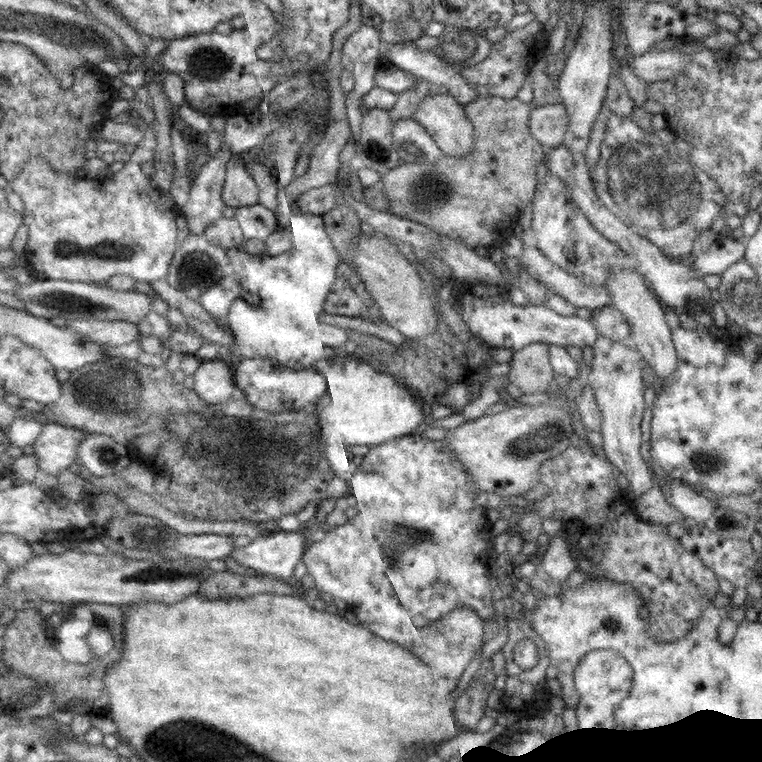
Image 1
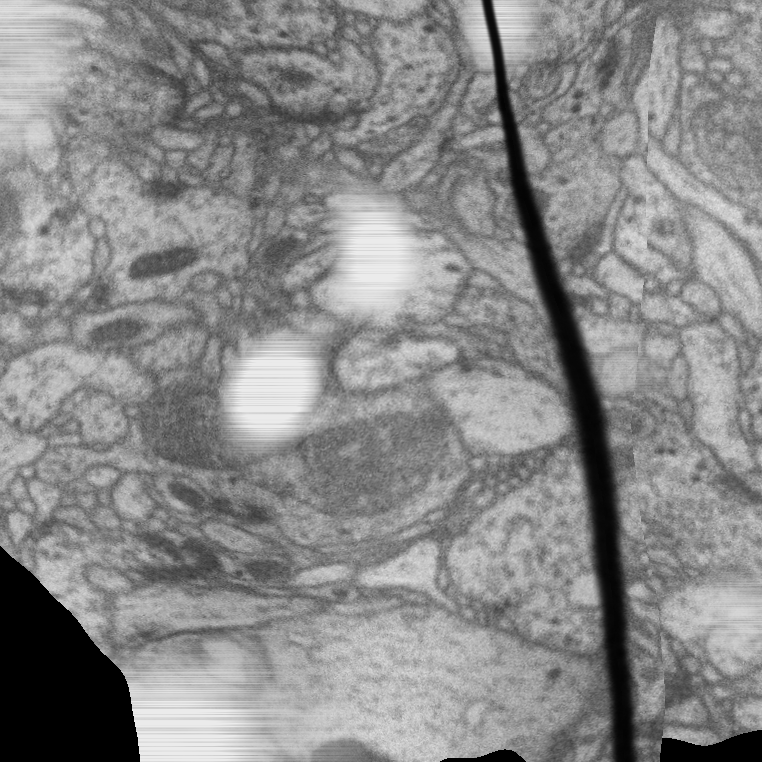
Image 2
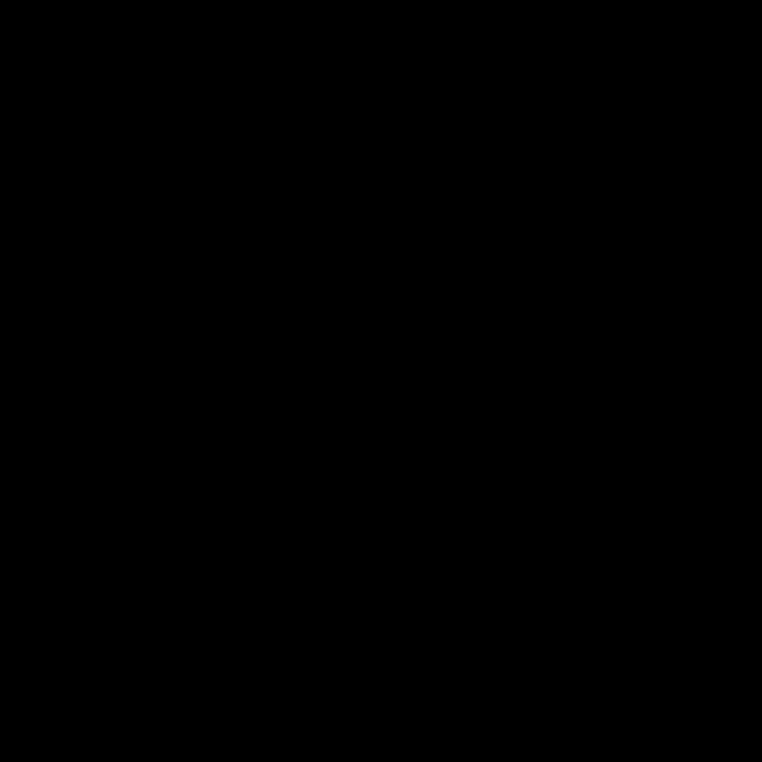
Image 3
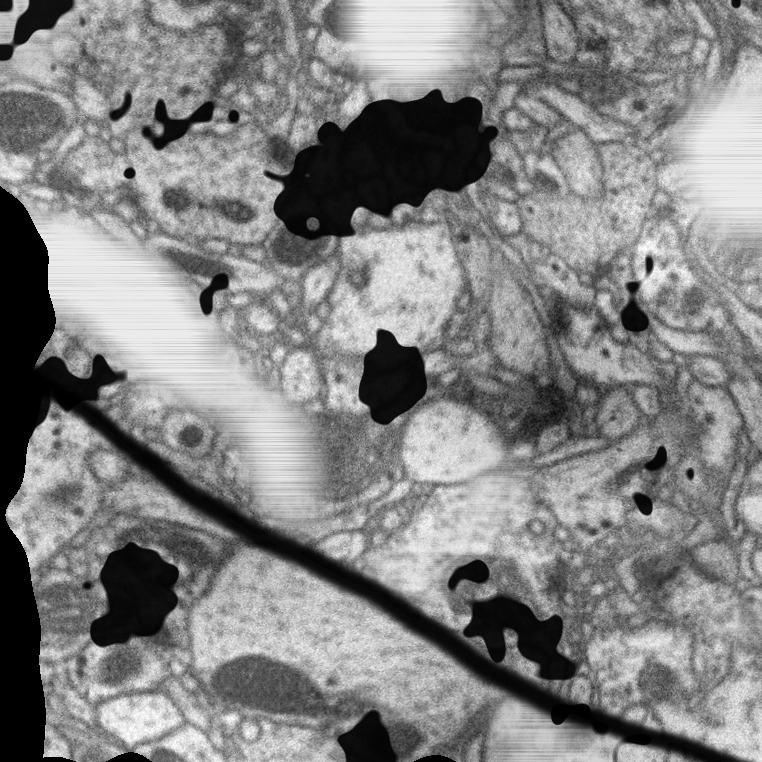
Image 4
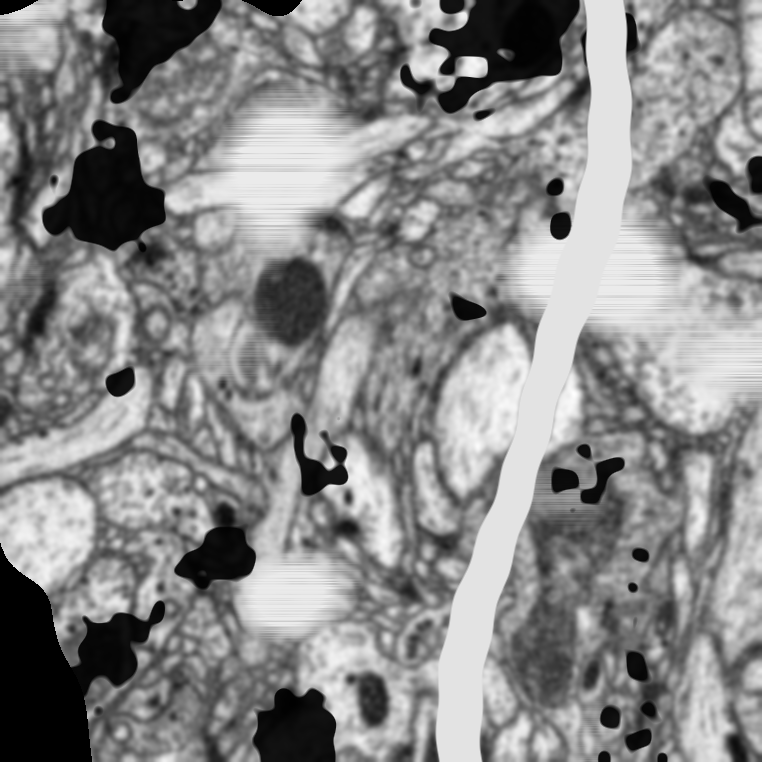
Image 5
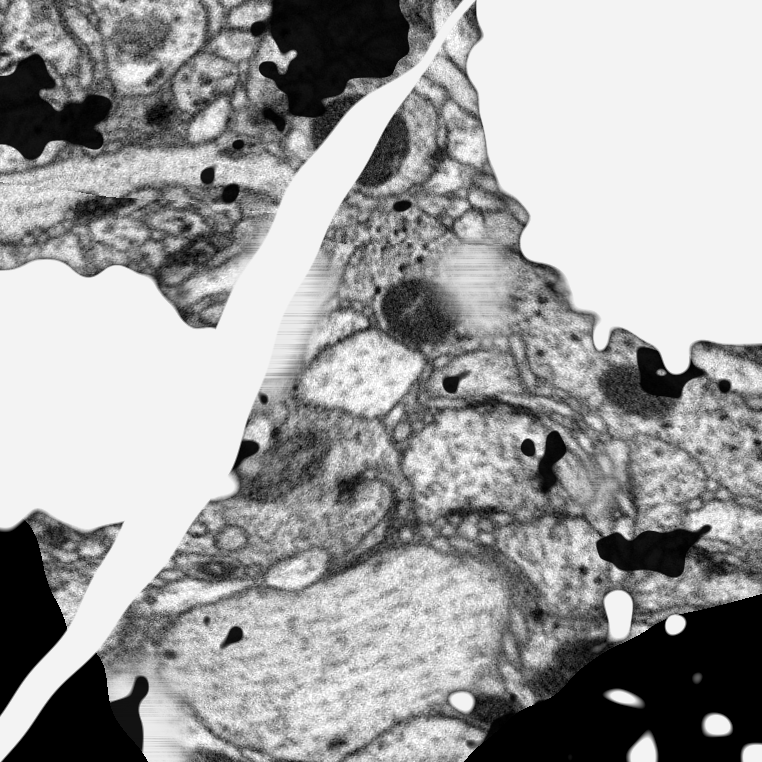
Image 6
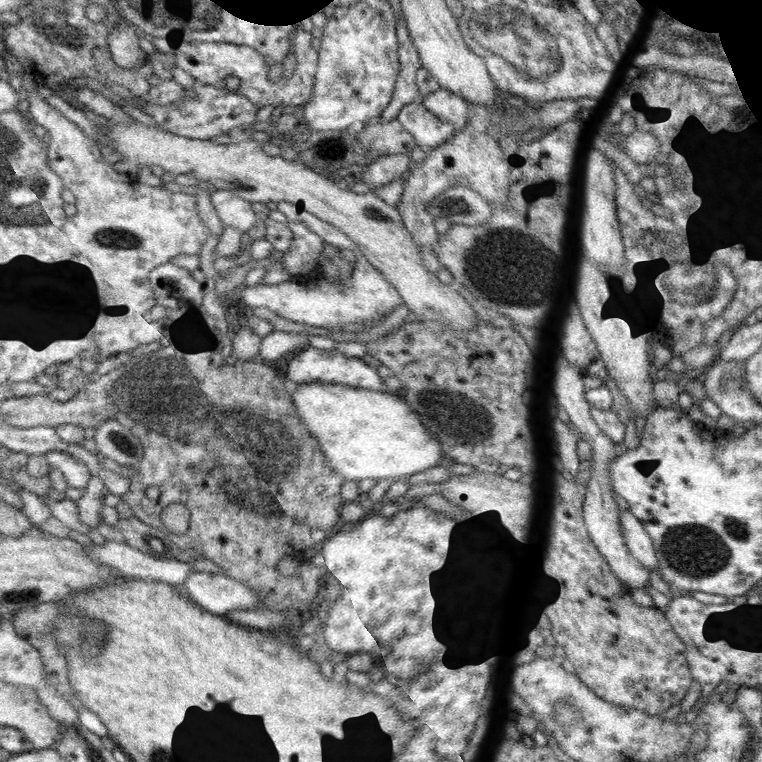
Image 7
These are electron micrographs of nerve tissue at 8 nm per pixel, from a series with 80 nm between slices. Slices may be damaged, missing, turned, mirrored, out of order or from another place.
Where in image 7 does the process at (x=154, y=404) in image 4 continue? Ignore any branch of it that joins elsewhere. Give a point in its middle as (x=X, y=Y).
(x=77, y=476)

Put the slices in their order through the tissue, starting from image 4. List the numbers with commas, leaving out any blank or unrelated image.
4, 1, 2, 5, 7, 6

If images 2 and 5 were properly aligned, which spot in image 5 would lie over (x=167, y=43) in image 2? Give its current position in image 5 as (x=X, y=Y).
(x=136, y=692)

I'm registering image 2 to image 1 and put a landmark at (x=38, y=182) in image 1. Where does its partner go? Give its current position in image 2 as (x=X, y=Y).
(x=113, y=198)

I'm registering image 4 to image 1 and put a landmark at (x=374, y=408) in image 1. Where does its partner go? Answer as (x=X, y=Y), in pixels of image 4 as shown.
(x=450, y=447)

